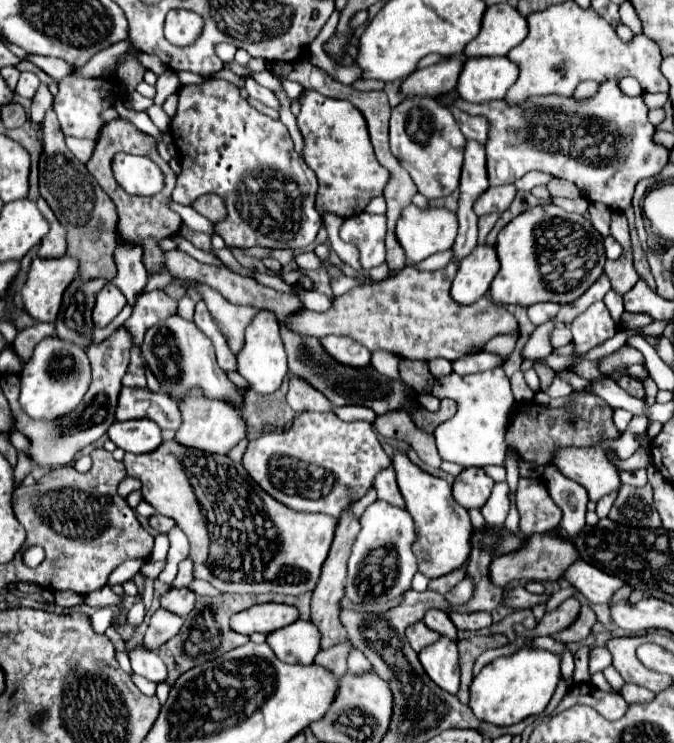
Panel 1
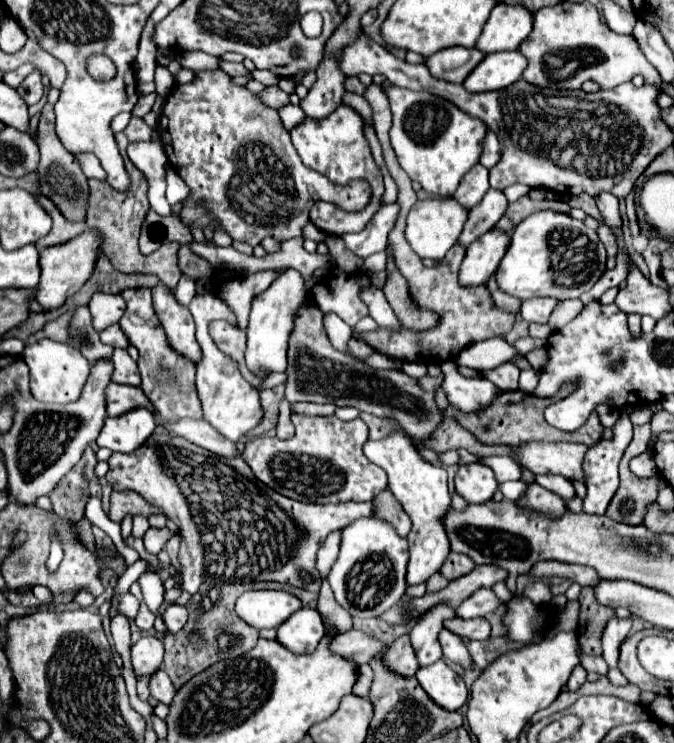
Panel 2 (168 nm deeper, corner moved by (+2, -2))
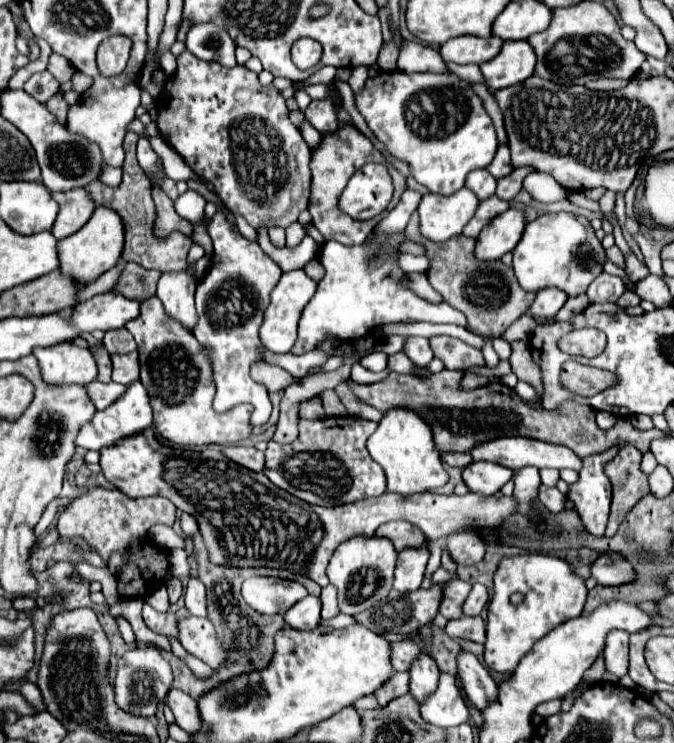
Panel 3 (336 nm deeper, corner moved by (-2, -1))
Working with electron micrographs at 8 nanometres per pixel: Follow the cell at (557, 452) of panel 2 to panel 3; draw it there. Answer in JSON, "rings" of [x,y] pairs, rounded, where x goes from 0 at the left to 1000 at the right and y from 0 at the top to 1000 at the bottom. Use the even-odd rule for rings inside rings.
{"rings":[[[743,588],[699,607],[702,620],[731,620],[758,633],[791,627],[800,633],[809,629],[826,633],[844,629],[859,634],[865,629],[865,620],[847,604],[782,588]]]}

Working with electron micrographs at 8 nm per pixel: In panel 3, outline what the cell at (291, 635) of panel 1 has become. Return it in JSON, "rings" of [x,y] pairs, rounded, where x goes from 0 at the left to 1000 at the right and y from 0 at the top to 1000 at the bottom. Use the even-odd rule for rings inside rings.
{"rings":[[[455,801],[423,825],[423,838],[441,849],[464,849],[476,838],[476,806]]]}

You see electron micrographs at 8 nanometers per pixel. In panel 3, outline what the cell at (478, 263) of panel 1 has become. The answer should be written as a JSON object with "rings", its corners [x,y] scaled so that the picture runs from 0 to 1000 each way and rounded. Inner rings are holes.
{"rings":[[[752,281],[737,289],[708,319],[705,346],[714,351],[734,351],[761,338],[779,308],[779,289],[770,281]]]}

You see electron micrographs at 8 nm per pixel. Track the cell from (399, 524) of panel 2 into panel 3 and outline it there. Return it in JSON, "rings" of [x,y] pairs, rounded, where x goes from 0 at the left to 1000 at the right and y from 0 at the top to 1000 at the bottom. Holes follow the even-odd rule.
{"rings":[[[577,701],[568,709],[562,709],[556,715],[556,720],[577,723],[586,731],[589,742],[595,742],[601,736],[622,736],[634,728],[634,723],[616,707],[610,707],[604,701]]]}

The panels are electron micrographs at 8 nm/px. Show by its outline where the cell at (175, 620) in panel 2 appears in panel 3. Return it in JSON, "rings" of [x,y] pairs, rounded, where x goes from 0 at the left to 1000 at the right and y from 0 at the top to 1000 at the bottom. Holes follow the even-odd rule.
{"rings":[[[274,830],[266,836],[266,863],[277,879],[295,884],[310,898],[325,898],[334,890],[334,873],[322,863],[319,847],[304,830]]]}

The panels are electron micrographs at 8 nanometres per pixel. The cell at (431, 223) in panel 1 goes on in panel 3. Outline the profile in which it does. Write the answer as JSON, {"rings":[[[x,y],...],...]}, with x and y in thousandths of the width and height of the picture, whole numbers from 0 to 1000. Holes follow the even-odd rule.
{"rings":[[[690,252],[669,265],[636,260],[622,273],[622,311],[636,324],[660,327],[663,322],[687,314],[687,306],[702,292],[708,276],[708,265]]]}

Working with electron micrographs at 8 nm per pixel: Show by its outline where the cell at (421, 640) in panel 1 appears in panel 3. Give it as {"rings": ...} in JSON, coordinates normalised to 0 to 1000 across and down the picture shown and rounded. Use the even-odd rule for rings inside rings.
{"rings":[[[595,903],[595,906],[583,906],[580,914],[574,914],[574,919],[568,919],[568,925],[562,925],[562,930],[556,930],[562,952],[574,949],[580,941],[595,938],[607,930],[607,903]]]}

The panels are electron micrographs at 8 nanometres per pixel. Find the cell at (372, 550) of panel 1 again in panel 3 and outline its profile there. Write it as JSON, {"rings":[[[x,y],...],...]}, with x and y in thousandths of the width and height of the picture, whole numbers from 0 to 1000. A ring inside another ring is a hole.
{"rings":[[[524,720],[497,739],[485,763],[485,777],[503,795],[506,825],[530,828],[577,801],[586,782],[589,747],[592,744],[586,742],[586,734],[574,723],[559,720]]]}

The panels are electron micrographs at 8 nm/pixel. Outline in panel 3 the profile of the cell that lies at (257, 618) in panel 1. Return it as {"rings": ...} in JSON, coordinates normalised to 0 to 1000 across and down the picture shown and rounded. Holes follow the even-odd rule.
{"rings":[[[372,777],[361,785],[361,806],[369,817],[390,828],[411,828],[429,822],[455,801],[455,793],[438,782],[408,777]]]}

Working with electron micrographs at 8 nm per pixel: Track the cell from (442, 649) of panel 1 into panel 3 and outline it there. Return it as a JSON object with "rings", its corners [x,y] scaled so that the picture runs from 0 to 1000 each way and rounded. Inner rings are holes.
{"rings":[[[654,903],[648,927],[625,946],[625,965],[648,978],[672,978],[693,970],[693,949],[675,919],[675,908]]]}

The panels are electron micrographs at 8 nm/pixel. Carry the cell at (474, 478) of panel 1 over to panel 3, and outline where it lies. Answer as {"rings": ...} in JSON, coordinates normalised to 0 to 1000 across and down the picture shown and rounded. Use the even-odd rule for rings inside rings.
{"rings":[[[726,620],[699,623],[687,631],[687,647],[696,655],[696,661],[714,664],[714,666],[740,664],[743,655],[758,645],[758,639],[761,639],[758,631]]]}

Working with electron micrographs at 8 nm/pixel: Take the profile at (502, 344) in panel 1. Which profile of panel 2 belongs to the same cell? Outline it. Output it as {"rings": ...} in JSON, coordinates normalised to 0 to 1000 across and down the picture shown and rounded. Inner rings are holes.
{"rings":[[[734,367],[727,373],[723,386],[728,400],[731,401],[731,406],[734,406],[734,412],[763,424],[769,421],[774,405],[748,394],[740,389],[734,376]]]}

